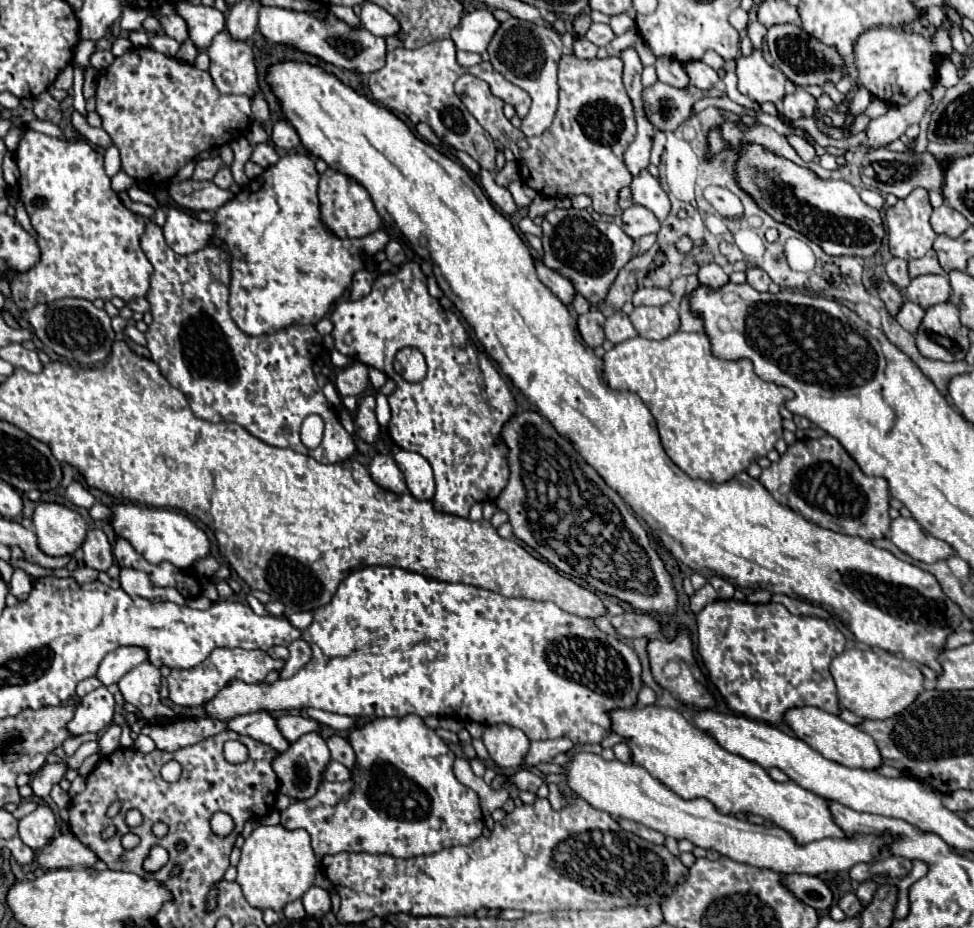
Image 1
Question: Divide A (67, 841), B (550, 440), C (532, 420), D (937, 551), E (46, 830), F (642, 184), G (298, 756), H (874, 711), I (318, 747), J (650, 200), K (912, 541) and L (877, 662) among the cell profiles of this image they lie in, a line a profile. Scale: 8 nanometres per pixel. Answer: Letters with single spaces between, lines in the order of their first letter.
A
B C
D K
E
F J
G I
H L

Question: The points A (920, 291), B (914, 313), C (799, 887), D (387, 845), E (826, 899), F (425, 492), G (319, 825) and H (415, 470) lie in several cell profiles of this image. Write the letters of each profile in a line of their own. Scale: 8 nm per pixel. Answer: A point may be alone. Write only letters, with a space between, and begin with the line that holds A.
A
B
C E
D G
F H

